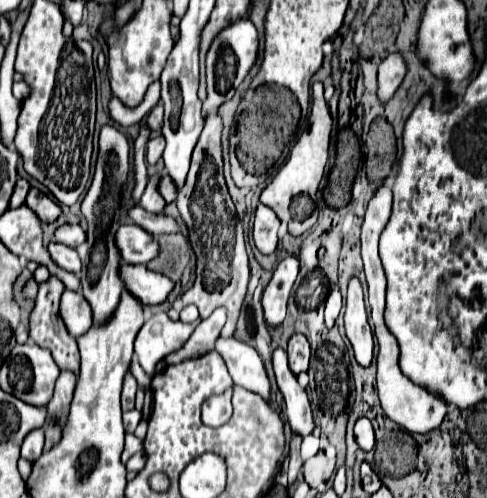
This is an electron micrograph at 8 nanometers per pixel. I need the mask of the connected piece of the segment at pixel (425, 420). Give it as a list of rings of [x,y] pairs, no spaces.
[[[383,309],[383,319],[379,315],[375,315],[375,337],[377,337],[377,343],[379,343],[379,355],[377,355],[377,391],[379,391],[379,401],[381,401],[381,407],[385,411],[385,415],[395,421],[397,425],[401,425],[403,429],[407,429],[409,433],[429,433],[433,429],[437,429],[447,413],[447,403],[445,399],[441,399],[441,395],[433,395],[429,389],[413,383],[411,379],[407,379],[401,369],[399,369],[399,345],[397,345],[397,339],[391,335],[391,331],[385,327],[384,321],[384,310]]]

